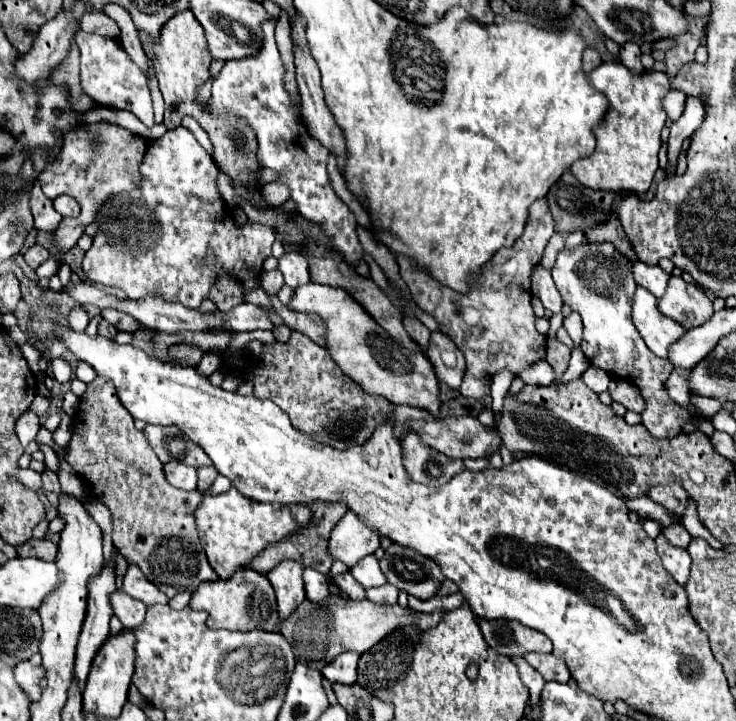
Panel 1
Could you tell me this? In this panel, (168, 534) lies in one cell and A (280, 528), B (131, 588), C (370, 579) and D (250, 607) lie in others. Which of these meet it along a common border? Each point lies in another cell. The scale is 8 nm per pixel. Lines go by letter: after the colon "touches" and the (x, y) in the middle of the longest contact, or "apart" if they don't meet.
A: touches (200, 540)
B: touches (149, 580)
C: apart
D: touches (204, 582)

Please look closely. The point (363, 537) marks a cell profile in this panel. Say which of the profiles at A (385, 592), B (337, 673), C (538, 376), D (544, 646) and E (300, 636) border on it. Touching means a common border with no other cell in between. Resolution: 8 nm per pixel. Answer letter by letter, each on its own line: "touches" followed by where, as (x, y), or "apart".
A: apart
B: apart
C: apart
D: apart
E: apart

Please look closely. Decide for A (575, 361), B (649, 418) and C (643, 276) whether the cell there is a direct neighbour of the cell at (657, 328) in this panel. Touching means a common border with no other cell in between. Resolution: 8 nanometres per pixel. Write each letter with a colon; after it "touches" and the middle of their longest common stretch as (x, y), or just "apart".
A: apart
B: touches (639, 332)
C: touches (648, 291)

